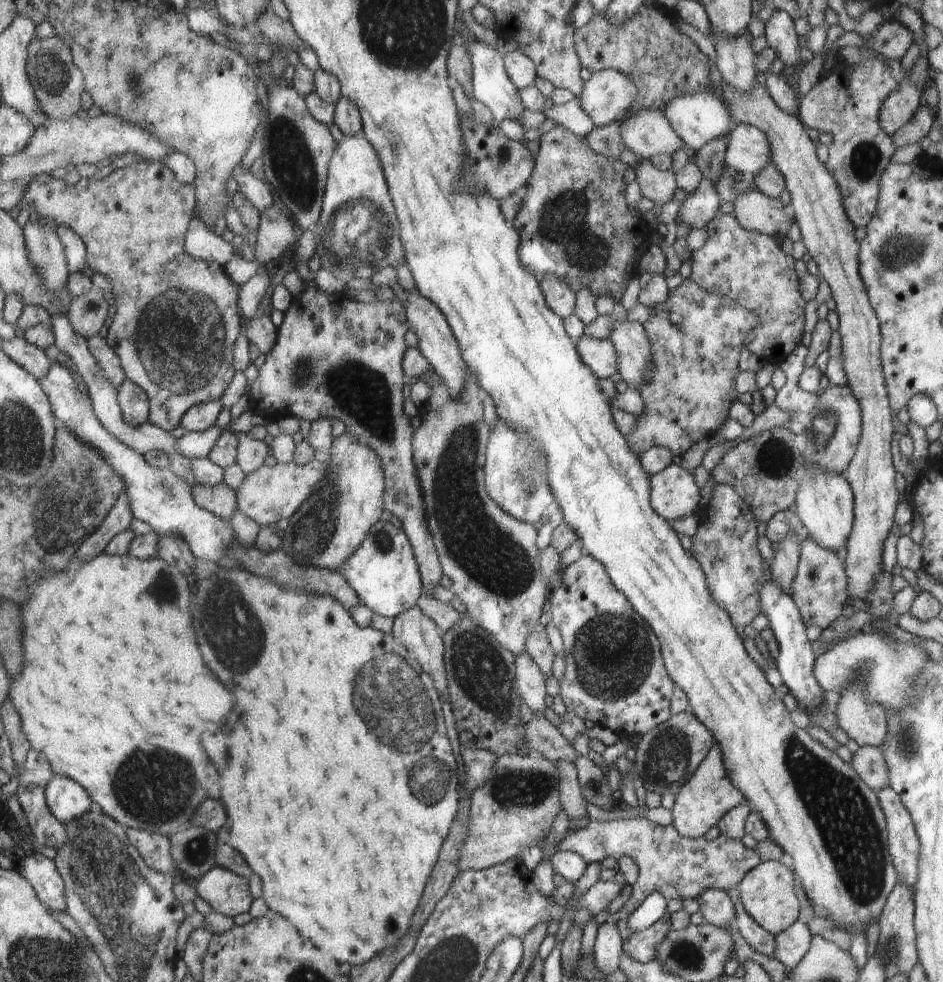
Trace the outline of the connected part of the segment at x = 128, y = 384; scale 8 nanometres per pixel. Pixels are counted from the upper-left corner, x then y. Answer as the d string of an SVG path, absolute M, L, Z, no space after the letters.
M127 379L119 388L119 401L123 417L132 426L140 426L151 420L149 392L133 380Z

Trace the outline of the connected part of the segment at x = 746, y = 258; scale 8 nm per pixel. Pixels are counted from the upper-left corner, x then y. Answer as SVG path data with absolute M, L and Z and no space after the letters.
M718 211L706 226L708 240L702 248L691 253L693 262L690 278L704 290L730 297L740 306L754 311L761 324L753 329L753 338L745 343L759 360L766 364L777 364L787 360L798 346L804 346L804 330L808 330L808 302L800 296L800 270L796 270L796 258L784 250L784 237L760 234L740 226L732 213Z

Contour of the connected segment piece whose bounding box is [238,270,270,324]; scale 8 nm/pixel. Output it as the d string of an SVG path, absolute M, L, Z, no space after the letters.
M266 270L262 274L255 274L244 286L241 286L238 294L239 314L244 324L258 315L260 300L270 285Z

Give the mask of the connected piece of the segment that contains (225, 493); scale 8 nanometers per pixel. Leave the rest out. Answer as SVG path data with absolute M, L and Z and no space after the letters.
M198 483L195 491L196 502L201 507L207 508L224 520L230 521L232 513L238 510L235 491L226 483L219 485L203 485Z

